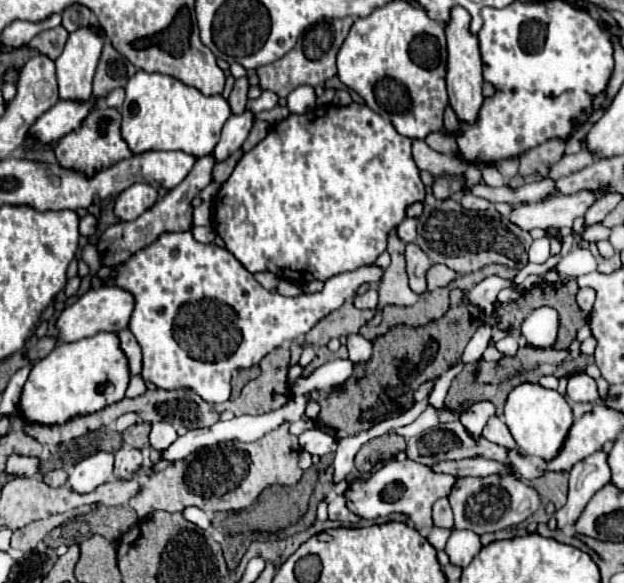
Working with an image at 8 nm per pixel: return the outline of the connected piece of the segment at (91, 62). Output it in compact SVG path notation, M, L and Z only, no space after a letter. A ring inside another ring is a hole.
M90 27L70 33L70 39L56 59L60 99L86 101L92 95L94 71L102 53L104 37Z

